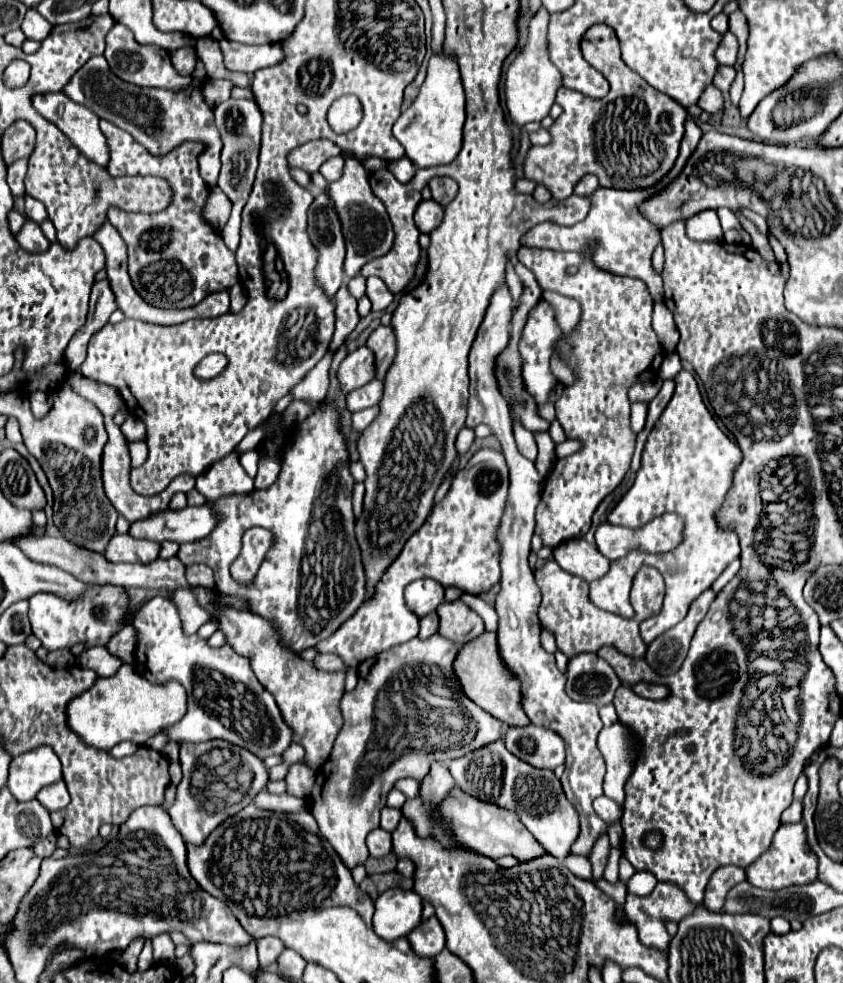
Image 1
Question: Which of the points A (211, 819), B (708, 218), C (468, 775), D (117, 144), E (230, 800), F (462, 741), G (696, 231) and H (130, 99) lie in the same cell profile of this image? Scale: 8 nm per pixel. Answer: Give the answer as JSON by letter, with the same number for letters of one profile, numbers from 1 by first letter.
{"A":1,"B":2,"C":3,"D":4,"E":1,"F":5,"G":2,"H":6}

